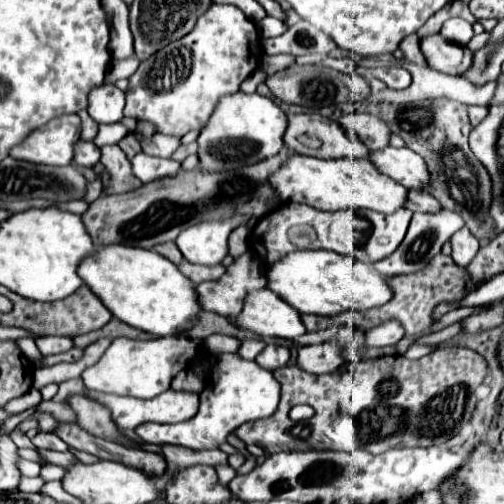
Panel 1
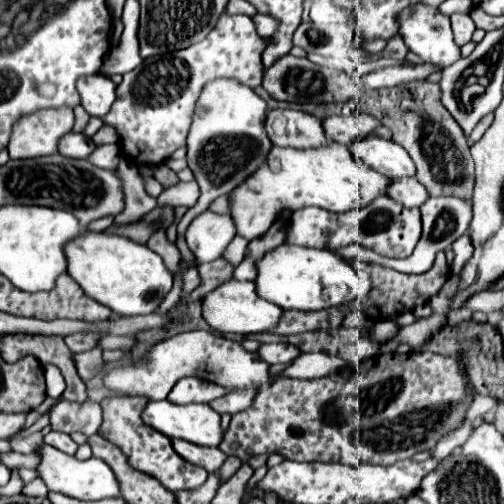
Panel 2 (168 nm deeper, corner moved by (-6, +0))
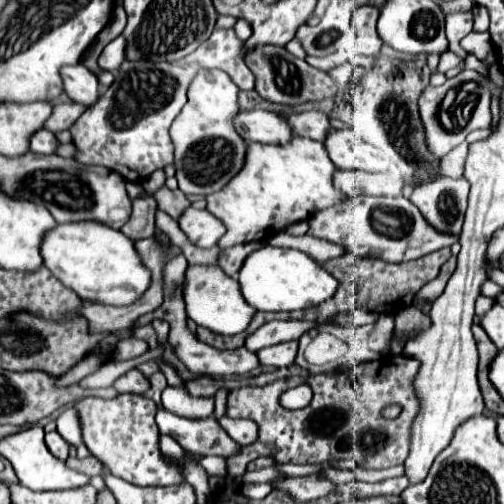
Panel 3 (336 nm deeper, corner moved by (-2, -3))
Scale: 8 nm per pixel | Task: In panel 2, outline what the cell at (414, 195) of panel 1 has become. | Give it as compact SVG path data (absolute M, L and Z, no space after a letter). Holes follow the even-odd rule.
M396 178L392 180L392 186L388 188L388 196L412 208L412 206L422 206L430 194L416 178Z

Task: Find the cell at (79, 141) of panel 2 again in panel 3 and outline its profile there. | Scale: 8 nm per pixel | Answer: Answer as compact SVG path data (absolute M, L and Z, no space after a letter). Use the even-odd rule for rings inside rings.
M38 129L32 137L30 137L30 151L32 153L42 153L42 155L52 155L56 151L58 143L52 131L48 129Z

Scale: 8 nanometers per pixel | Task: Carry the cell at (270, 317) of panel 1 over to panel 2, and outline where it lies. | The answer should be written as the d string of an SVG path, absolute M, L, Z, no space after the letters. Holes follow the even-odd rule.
M228 280L226 284L218 286L216 290L212 290L210 294L204 296L202 300L202 310L204 310L204 318L206 322L224 334L260 334L260 332L272 332L284 310L264 298L260 298L256 294L256 284L254 282L240 282L240 280Z

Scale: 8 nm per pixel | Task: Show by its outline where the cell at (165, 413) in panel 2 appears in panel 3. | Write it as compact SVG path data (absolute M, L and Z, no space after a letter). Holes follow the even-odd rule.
M158 409L156 425L160 433L174 437L182 449L196 455L220 455L228 459L240 451L240 445L212 417L192 421Z

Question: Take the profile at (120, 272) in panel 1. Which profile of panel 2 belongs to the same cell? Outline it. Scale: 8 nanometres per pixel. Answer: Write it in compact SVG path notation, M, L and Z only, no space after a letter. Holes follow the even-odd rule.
M86 232L76 242L68 242L68 274L82 286L82 290L98 300L100 304L112 308L120 316L136 316L136 314L152 314L158 310L162 300L172 290L172 272L164 266L164 260L152 252L144 244L128 242L128 238L120 238L116 234L100 234Z

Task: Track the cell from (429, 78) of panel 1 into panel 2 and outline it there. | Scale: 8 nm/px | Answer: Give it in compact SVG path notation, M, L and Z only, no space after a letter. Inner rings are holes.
M396 36L396 38L388 40L388 46L386 46L386 50L382 54L384 56L406 56L408 54L408 48L406 48L402 36Z

